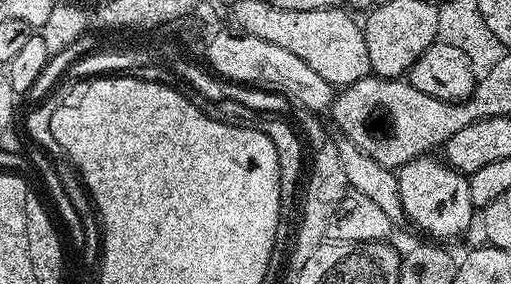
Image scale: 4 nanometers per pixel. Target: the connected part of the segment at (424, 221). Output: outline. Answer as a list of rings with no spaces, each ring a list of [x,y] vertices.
[[[425,156],[410,160],[399,167],[400,195],[404,217],[413,222],[420,230],[429,234],[429,239],[456,238],[472,226],[474,207],[468,191],[468,180],[465,175],[452,169],[447,162],[436,156]]]

